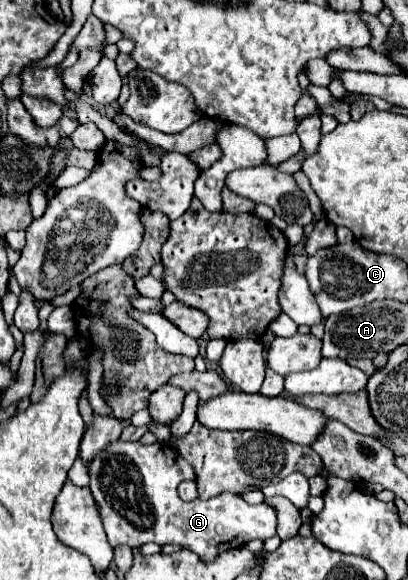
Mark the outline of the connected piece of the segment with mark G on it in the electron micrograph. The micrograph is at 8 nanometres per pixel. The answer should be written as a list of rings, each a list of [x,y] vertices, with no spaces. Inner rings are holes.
[[[115,440],[107,444],[93,460],[89,462],[89,478],[91,478],[91,492],[95,502],[99,504],[99,514],[103,518],[103,528],[107,534],[107,542],[115,548],[119,544],[127,544],[129,548],[141,548],[147,542],[155,544],[181,544],[183,548],[189,548],[197,552],[203,560],[213,560],[213,556],[219,556],[225,550],[245,546],[249,540],[267,540],[277,534],[277,512],[269,508],[267,504],[247,504],[241,496],[231,492],[221,492],[211,500],[197,500],[197,502],[183,502],[177,496],[177,486],[183,480],[195,480],[193,468],[177,456],[173,448],[167,444],[151,444],[145,446],[141,442],[123,442]]]

